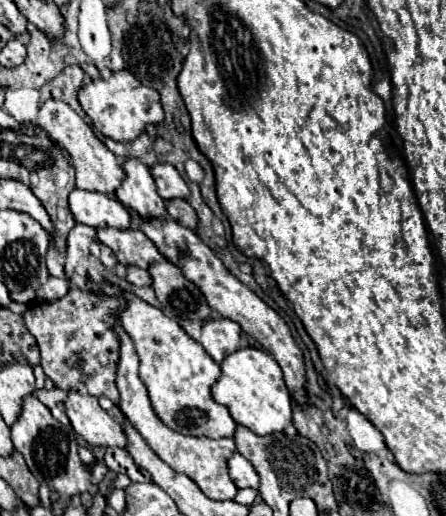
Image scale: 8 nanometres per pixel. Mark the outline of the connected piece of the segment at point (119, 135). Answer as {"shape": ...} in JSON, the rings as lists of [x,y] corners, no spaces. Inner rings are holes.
{"shape":[[[124,69],[112,73],[110,79],[96,79],[82,85],[78,91],[78,101],[86,115],[92,119],[94,129],[98,129],[104,137],[110,137],[114,141],[134,141],[146,125],[156,125],[164,119],[158,93],[150,87],[144,87],[132,73]]]}

